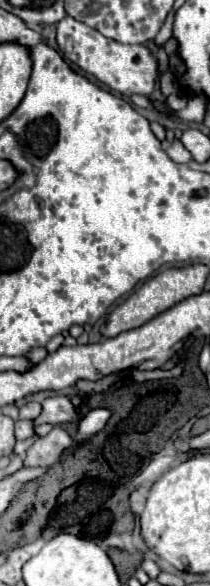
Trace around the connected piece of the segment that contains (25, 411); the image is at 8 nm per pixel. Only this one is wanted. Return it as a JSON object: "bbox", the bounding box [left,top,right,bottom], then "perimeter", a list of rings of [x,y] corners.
{"bbox":[19,402,41,420],"perimeter":[[[27,402],[19,408],[19,418],[29,418],[29,420],[35,420],[41,412],[41,404],[39,402]]]}

